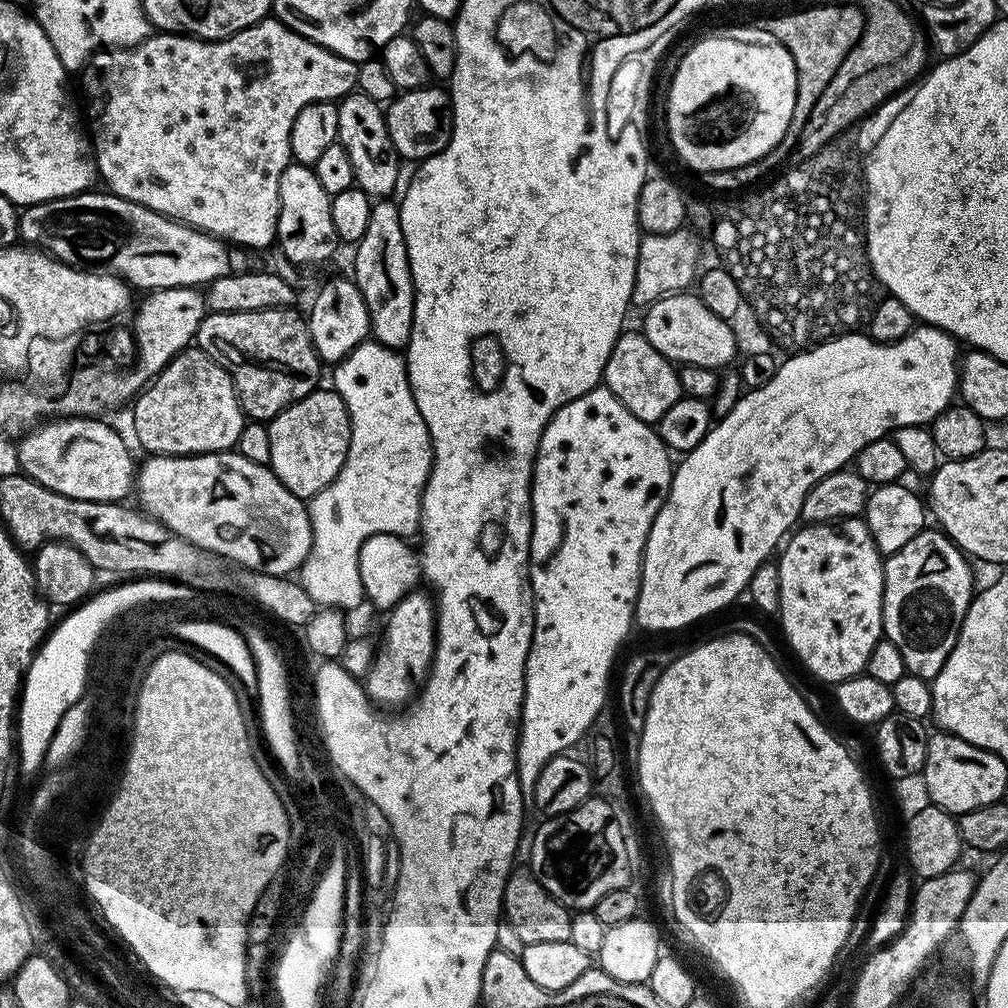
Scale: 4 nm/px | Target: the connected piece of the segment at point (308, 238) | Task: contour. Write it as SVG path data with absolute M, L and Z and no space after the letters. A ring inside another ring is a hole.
M290 162L278 182L280 213L276 223L276 240L292 264L324 264L336 252L338 241L334 218L330 218L332 197L322 190L315 171L309 165Z

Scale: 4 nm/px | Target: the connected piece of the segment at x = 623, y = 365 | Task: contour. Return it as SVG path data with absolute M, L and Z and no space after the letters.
M625 330L616 339L614 350L610 350L610 358L604 367L602 384L612 391L614 398L618 398L622 406L626 406L626 410L630 410L630 414L634 414L634 418L653 426L682 397L677 365L658 350L654 350L654 346L650 346L640 330Z

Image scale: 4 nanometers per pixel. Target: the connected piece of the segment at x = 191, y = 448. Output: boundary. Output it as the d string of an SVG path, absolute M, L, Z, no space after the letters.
M195 346L179 352L135 397L131 408L136 440L145 448L145 453L153 456L227 452L235 449L238 434L242 434L246 423L230 374Z

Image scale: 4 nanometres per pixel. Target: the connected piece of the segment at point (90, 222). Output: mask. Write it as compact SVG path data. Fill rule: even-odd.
M89 190L76 196L63 196L60 200L47 200L41 204L29 204L19 213L19 239L25 245L39 248L63 264L79 266L89 270L107 270L121 280L127 280L133 289L159 290L161 288L191 288L207 286L213 280L228 275L229 245L225 241L200 232L179 220L158 214L141 204L123 200L107 190Z

